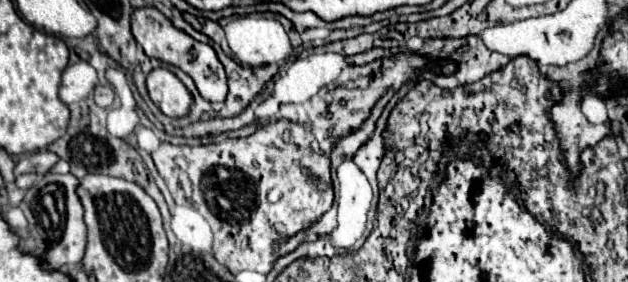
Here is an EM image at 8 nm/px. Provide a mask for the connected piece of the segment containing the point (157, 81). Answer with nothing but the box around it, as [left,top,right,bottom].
[147,68,193,118]

